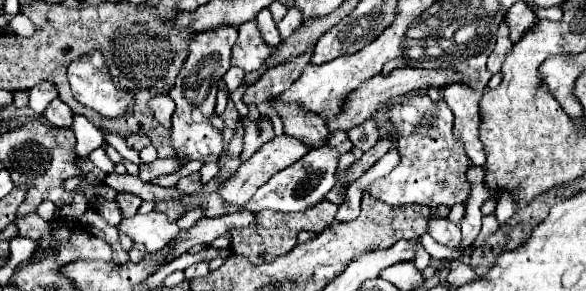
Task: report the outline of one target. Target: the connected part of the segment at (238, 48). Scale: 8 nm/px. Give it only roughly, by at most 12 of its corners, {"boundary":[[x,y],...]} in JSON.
{"boundary":[[256,21],[242,23],[232,65],[258,71],[272,49]]}

